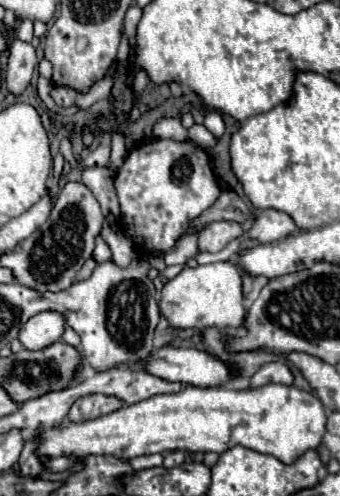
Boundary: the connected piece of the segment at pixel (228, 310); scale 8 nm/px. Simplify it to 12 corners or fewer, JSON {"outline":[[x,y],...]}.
{"outline":[[234,263],[184,267],[158,299],[174,329],[242,327]]}

